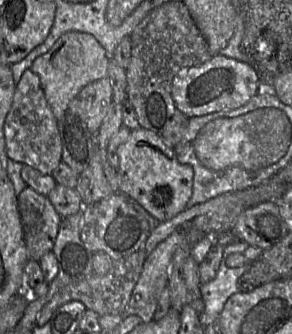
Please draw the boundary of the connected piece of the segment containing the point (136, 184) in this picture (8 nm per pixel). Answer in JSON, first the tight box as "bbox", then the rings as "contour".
{"bbox":[117,127,193,223],"contour":[[[138,127],[117,148],[119,191],[135,200],[159,223],[170,220],[186,209],[192,196],[193,169],[181,164],[174,148],[156,133]]]}

